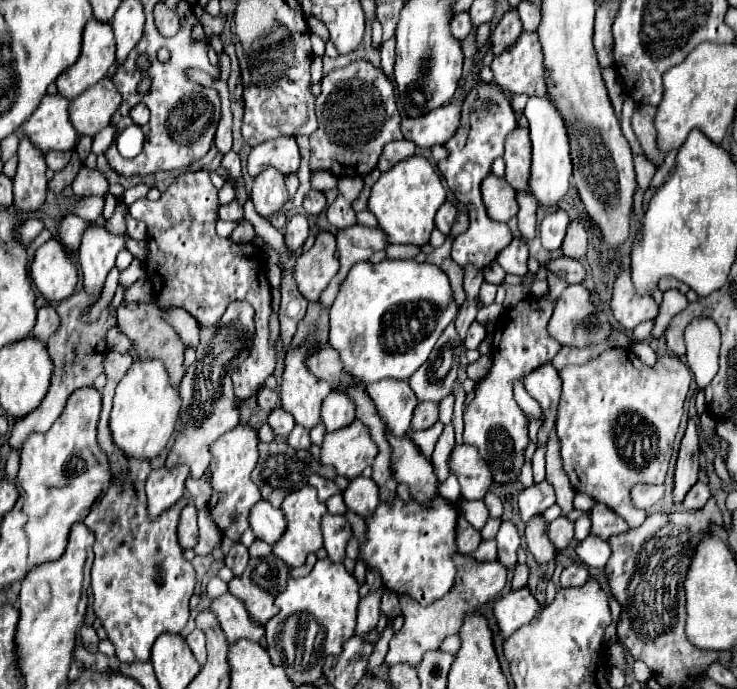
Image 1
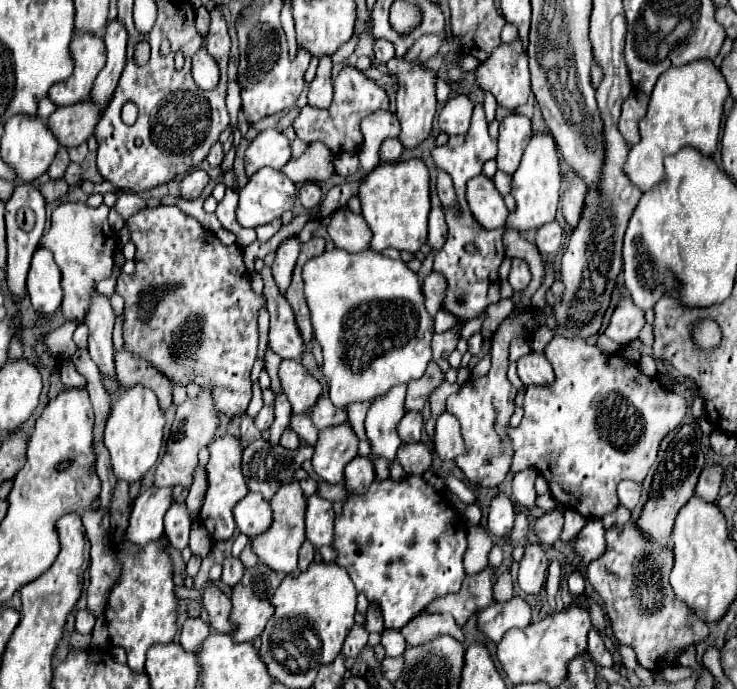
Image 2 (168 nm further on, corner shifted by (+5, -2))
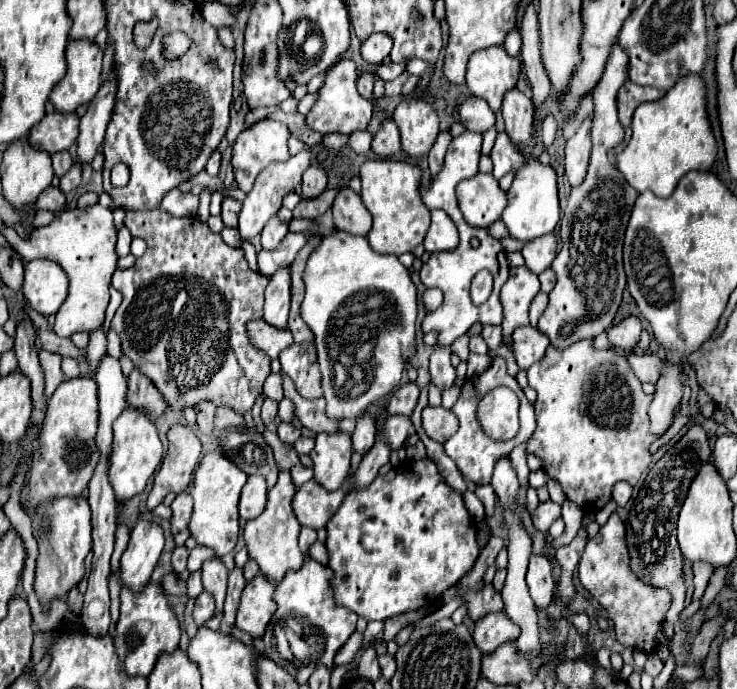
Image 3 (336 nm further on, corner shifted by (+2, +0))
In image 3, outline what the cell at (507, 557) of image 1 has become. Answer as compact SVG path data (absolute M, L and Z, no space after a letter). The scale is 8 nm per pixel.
M508 456L498 458L496 468L494 468L494 476L492 476L492 486L496 490L496 496L498 496L498 502L500 502L502 510L514 504L516 490L520 488L520 482L516 478L516 472L514 472L512 462L510 462Z

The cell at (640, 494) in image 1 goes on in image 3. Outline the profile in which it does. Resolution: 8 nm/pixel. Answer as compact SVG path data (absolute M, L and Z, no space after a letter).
M618 482L614 488L612 488L612 498L618 506L626 506L626 502L630 500L632 496L632 486L628 482Z

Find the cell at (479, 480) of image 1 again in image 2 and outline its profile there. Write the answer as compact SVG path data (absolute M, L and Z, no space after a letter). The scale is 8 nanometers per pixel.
M443 412L437 418L437 426L435 426L435 442L433 442L433 450L441 460L455 460L457 456L465 454L465 442L463 436L459 432L459 422L455 416L451 416L449 412Z

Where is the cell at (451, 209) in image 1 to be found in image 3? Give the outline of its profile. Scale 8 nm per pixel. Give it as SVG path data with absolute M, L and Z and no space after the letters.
M432 210L432 224L428 228L428 234L424 238L426 252L444 252L458 248L460 236L454 226L454 222L444 214L444 210Z

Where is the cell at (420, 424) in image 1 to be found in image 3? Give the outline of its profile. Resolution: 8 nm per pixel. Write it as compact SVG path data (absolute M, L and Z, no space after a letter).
M388 416L382 424L382 436L390 444L392 450L402 448L412 434L416 434L416 430L414 430L414 424L412 424L410 418Z

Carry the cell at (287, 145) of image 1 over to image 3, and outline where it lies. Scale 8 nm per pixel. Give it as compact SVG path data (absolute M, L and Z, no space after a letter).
M272 118L260 120L256 124L252 124L250 128L242 130L234 142L234 152L232 152L232 168L234 168L234 176L236 176L236 184L240 190L250 192L254 186L254 180L258 178L258 174L270 166L272 162L286 162L290 158L288 154L288 128L282 122L276 122Z

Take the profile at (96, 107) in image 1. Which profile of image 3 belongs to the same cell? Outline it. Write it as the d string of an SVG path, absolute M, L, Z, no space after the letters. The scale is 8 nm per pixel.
M46 114L38 124L32 126L28 142L48 154L68 150L72 144L76 144L78 122L80 120L76 114Z

